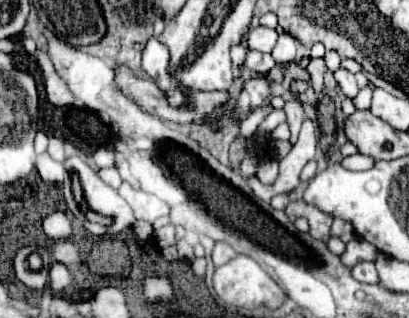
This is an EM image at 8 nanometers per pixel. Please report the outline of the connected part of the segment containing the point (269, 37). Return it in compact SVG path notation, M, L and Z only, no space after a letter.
M255 27L247 33L247 43L249 49L261 51L261 53L271 53L273 45L277 41L277 31L275 29L267 29L267 27Z

